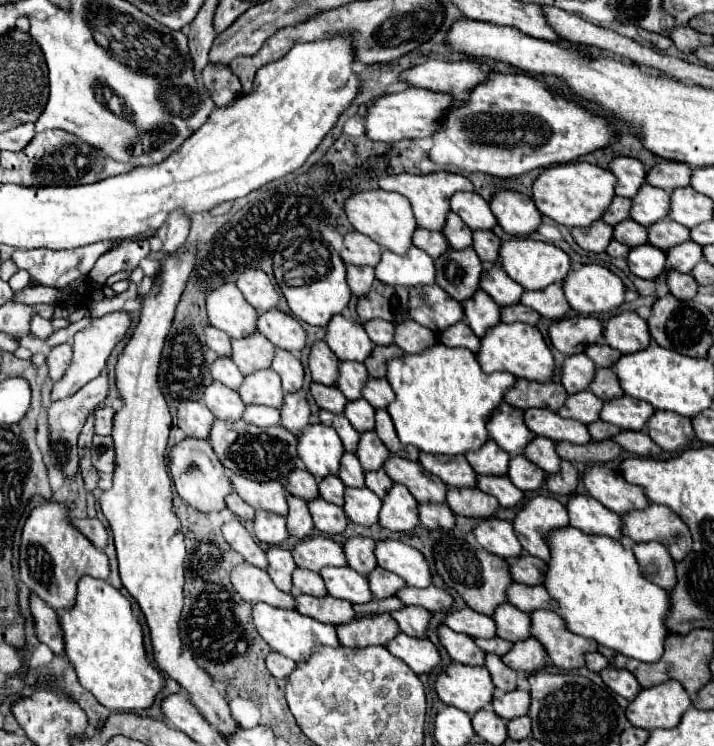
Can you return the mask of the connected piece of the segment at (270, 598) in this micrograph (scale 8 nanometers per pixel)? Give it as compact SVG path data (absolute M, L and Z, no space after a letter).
M240 563L230 571L230 583L234 591L248 603L262 601L274 607L294 609L294 597L290 593L278 591L278 587L274 587L274 583L270 581L264 569L258 569L248 563Z

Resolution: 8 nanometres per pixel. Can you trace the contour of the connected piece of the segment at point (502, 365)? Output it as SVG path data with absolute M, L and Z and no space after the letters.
M496 323L486 331L486 335L480 339L480 349L476 351L476 359L486 373L494 371L508 371L514 377L530 379L530 381L550 381L554 373L554 357L544 343L540 331L526 323Z

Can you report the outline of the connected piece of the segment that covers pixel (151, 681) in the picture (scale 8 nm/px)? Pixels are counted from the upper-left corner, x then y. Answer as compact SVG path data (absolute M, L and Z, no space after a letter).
M82 577L78 583L76 605L60 615L66 657L74 663L76 675L104 707L112 711L150 709L156 695L164 689L164 675L148 661L144 633L134 617L130 601L108 581Z

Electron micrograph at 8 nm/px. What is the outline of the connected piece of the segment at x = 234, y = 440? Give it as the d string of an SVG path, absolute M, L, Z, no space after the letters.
M216 419L212 423L208 441L212 443L212 449L224 467L246 479L254 481L280 479L298 465L298 453L296 453L298 439L284 427L256 427L244 421L230 423Z

